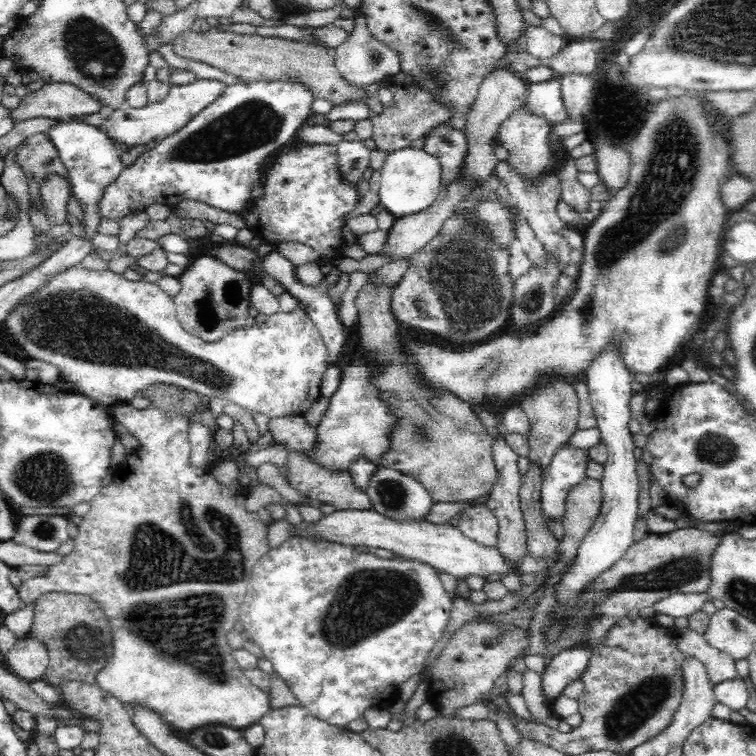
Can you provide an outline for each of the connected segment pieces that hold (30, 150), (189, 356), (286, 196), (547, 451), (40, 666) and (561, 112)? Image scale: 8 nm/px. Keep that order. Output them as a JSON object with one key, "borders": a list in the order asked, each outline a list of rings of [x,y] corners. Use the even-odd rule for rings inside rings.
{"borders":[[[[47,133],[27,138],[17,148],[16,162],[22,166],[26,176],[34,174],[36,182],[42,182],[48,174],[59,174],[68,178],[65,166],[59,157],[57,148],[49,140]]],[[[81,264],[62,270],[56,274],[44,286],[40,286],[40,289],[28,295],[28,298],[20,302],[15,309],[12,309],[5,319],[4,332],[20,348],[24,348],[24,352],[28,354],[29,359],[36,358],[36,360],[44,360],[44,362],[50,362],[50,364],[58,366],[60,380],[66,378],[66,382],[74,384],[72,392],[78,392],[78,394],[87,396],[97,404],[102,404],[105,408],[106,406],[110,406],[110,404],[114,404],[114,402],[118,403],[118,400],[130,400],[130,398],[134,398],[138,390],[146,390],[146,386],[151,386],[154,382],[163,382],[163,384],[180,386],[182,390],[192,390],[204,397],[218,397],[224,402],[234,402],[234,404],[238,404],[238,406],[246,410],[260,412],[260,414],[265,414],[269,418],[282,418],[288,415],[300,415],[302,417],[310,410],[312,404],[321,398],[320,384],[322,384],[322,375],[332,365],[327,361],[328,348],[326,348],[326,343],[318,327],[302,308],[288,313],[280,311],[279,313],[271,314],[263,323],[246,325],[245,327],[233,330],[230,334],[226,334],[219,341],[206,342],[184,330],[184,327],[177,319],[173,298],[170,298],[158,285],[140,280],[128,282],[128,280],[124,280],[122,276],[118,276],[118,274],[110,272],[110,270],[100,272],[90,271],[82,267]]],[[[304,144],[284,150],[274,160],[266,174],[264,198],[240,212],[247,227],[258,232],[258,239],[262,238],[270,245],[285,241],[306,244],[321,254],[345,250],[336,228],[344,226],[342,218],[356,208],[358,192],[356,186],[346,185],[338,176],[336,149],[330,145]]],[[[548,377],[537,389],[530,391],[520,400],[518,405],[522,407],[531,422],[527,438],[529,443],[527,458],[530,464],[541,469],[541,481],[543,481],[556,450],[562,446],[562,443],[568,443],[577,431],[578,397],[572,382],[560,379],[560,377]]],[[[26,635],[18,639],[8,651],[6,664],[10,672],[31,684],[36,680],[43,680],[44,673],[49,667],[48,651],[44,644]]],[[[554,76],[541,83],[529,83],[527,100],[524,102],[524,106],[529,108],[533,115],[546,119],[550,126],[561,123],[567,117],[558,79],[559,77]]]]}

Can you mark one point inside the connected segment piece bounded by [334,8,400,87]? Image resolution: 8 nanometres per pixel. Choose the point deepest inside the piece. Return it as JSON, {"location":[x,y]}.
{"location":[361,60]}

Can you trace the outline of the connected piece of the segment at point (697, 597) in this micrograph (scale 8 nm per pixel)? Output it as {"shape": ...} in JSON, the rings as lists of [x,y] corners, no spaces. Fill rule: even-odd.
{"shape":[[[672,593],[658,602],[652,604],[654,614],[665,614],[672,618],[680,618],[680,616],[690,616],[694,612],[701,610],[702,605],[710,600],[708,593]]]}

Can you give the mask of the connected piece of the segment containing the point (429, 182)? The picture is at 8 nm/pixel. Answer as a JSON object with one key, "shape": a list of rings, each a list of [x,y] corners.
{"shape":[[[406,146],[387,153],[379,172],[378,204],[396,218],[426,210],[441,191],[441,162],[422,148]]]}

